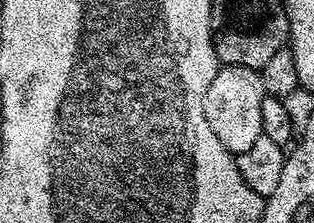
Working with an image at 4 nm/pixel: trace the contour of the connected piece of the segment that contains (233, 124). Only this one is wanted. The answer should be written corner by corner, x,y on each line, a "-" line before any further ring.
221,64
210,87
206,87
204,114
214,135
222,139
222,147
237,155
248,151
254,141
262,134
262,99
266,96
261,70
235,64

